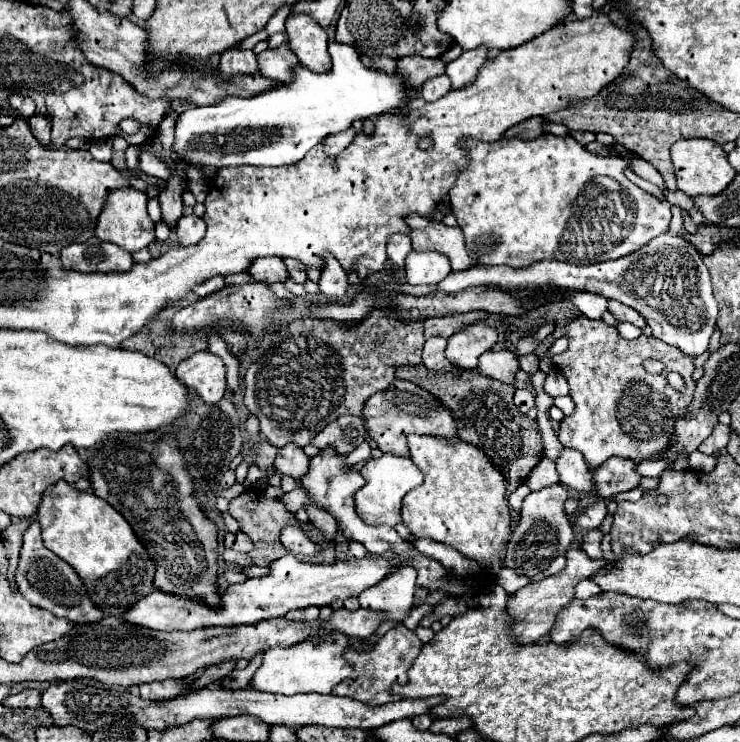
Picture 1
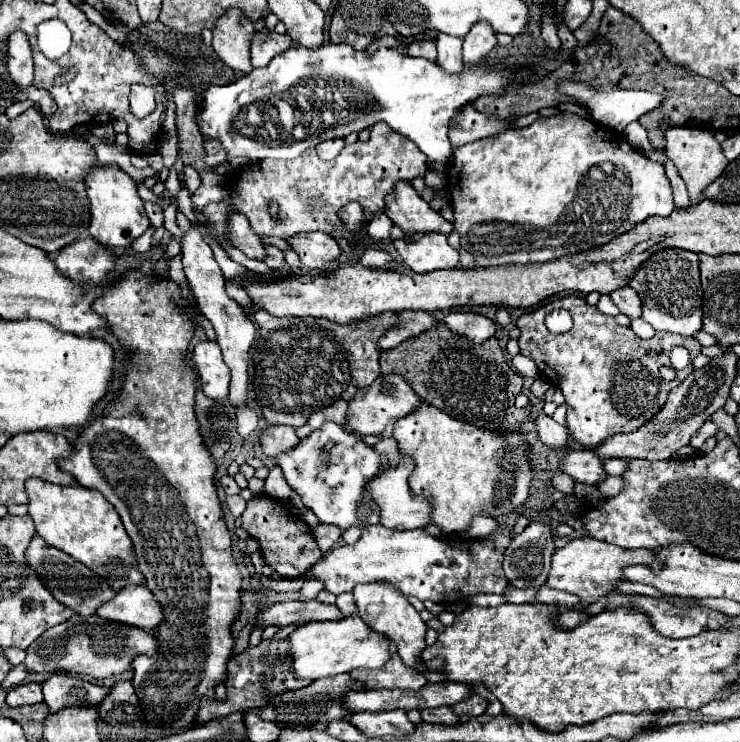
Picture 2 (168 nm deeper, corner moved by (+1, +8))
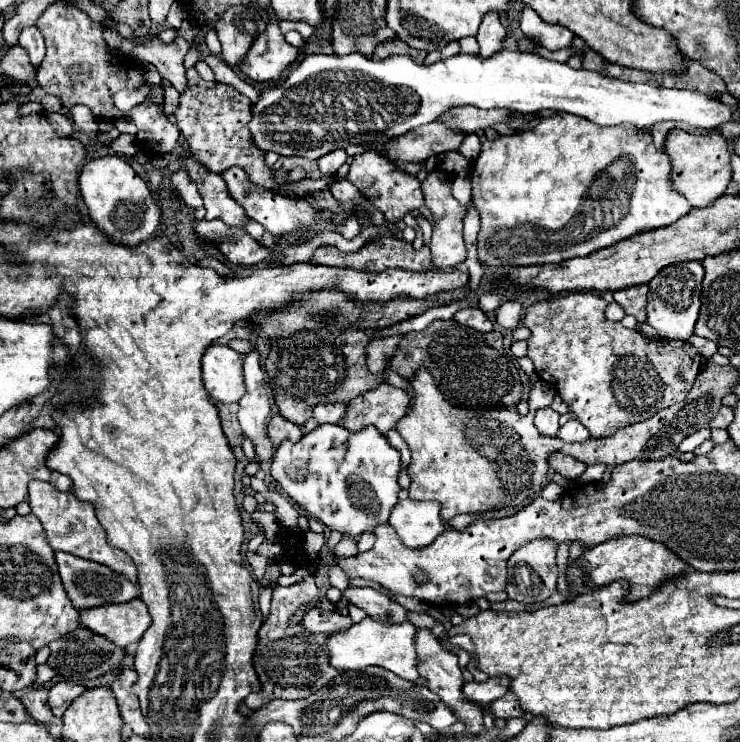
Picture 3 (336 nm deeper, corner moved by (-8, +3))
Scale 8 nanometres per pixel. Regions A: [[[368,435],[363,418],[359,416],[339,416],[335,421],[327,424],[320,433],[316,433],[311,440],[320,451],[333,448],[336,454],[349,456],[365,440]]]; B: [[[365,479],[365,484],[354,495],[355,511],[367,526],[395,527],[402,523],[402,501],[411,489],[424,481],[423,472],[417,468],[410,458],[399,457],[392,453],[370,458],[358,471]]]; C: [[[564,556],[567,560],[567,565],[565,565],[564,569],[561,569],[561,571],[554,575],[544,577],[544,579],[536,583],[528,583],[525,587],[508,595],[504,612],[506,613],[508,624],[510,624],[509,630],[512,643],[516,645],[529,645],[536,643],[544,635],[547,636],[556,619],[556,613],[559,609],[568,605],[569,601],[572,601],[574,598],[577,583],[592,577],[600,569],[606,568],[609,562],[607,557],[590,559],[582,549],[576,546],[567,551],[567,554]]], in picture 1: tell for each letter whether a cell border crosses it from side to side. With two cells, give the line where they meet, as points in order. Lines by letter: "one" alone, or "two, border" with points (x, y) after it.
A: one
B: one
C: one

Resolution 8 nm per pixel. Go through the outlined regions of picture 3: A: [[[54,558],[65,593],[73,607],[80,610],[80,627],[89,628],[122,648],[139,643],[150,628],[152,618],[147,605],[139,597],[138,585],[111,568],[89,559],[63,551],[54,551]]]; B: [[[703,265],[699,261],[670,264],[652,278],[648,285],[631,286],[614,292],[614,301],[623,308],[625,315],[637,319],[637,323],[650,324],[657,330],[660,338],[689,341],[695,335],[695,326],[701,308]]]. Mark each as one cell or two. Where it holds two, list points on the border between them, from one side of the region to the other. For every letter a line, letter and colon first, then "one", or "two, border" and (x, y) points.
A: two, border (138, 596), (128, 601), (97, 605), (80, 611)
B: two, border (648, 285), (645, 306), (646, 321)

